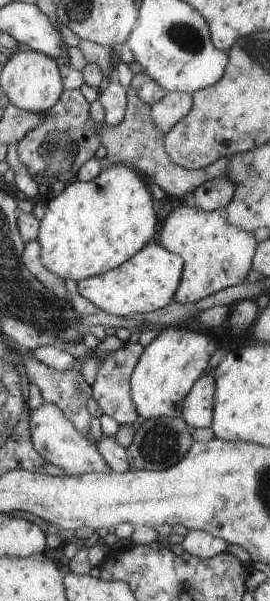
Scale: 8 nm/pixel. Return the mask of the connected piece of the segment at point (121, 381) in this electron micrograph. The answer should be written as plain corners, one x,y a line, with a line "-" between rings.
137,343
123,344
119,349
111,351
110,355
100,359
100,371
96,374
93,387
93,398
100,406
103,413
113,417
121,426
122,424
133,424
138,419
135,400
131,394
131,375
143,355
144,346

